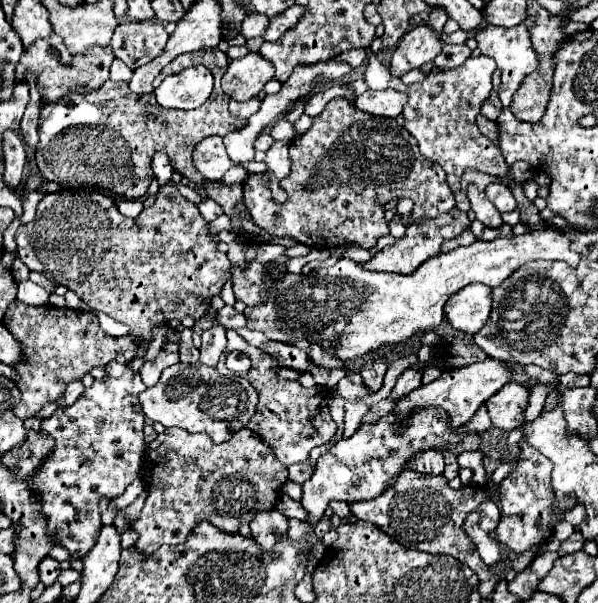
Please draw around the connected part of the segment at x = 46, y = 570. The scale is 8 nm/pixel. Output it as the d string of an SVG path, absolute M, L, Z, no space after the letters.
M47 556L45 560L41 560L41 562L39 562L37 570L39 570L39 580L41 580L45 586L51 586L51 584L57 580L59 572L61 572L59 562L57 562L57 560L53 560L53 558L49 558L49 556Z

